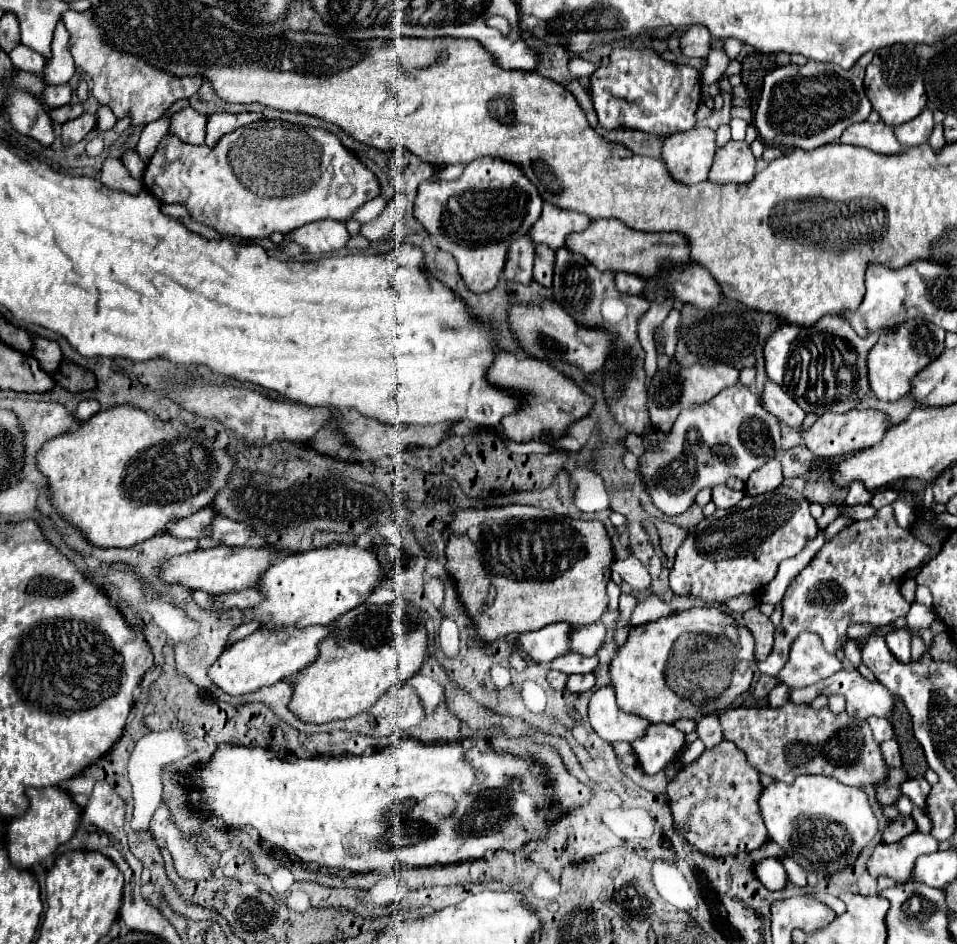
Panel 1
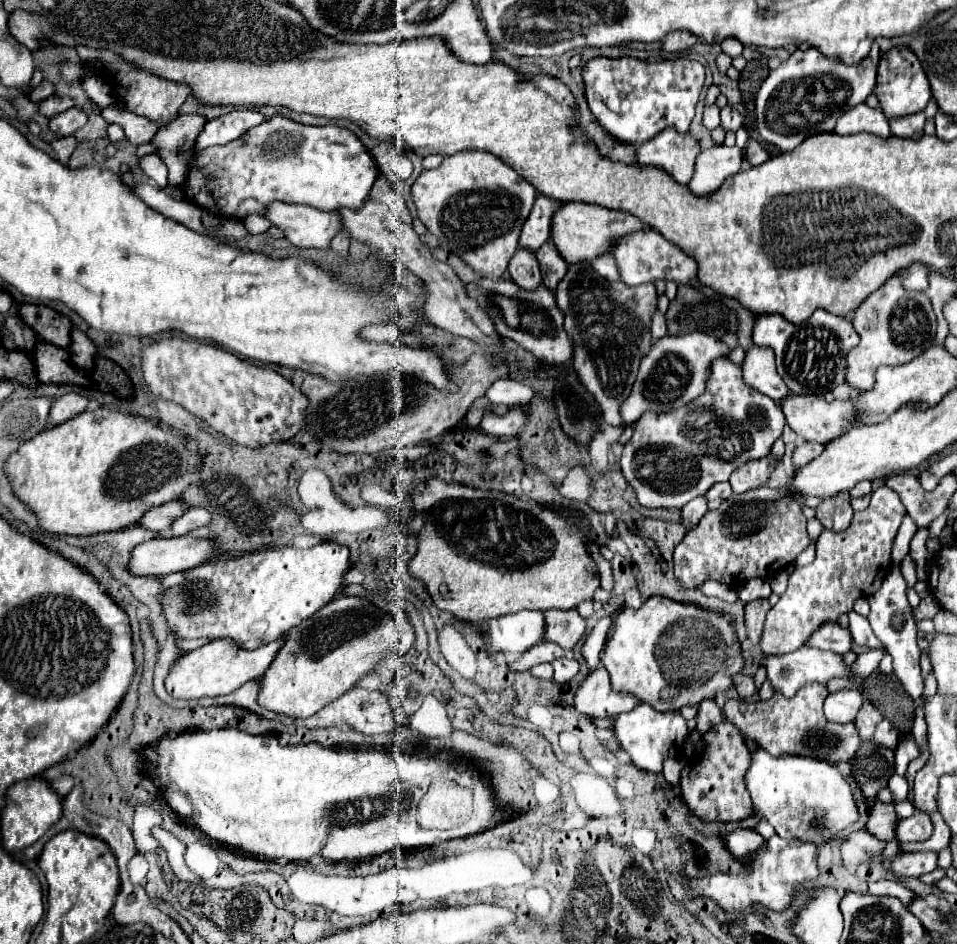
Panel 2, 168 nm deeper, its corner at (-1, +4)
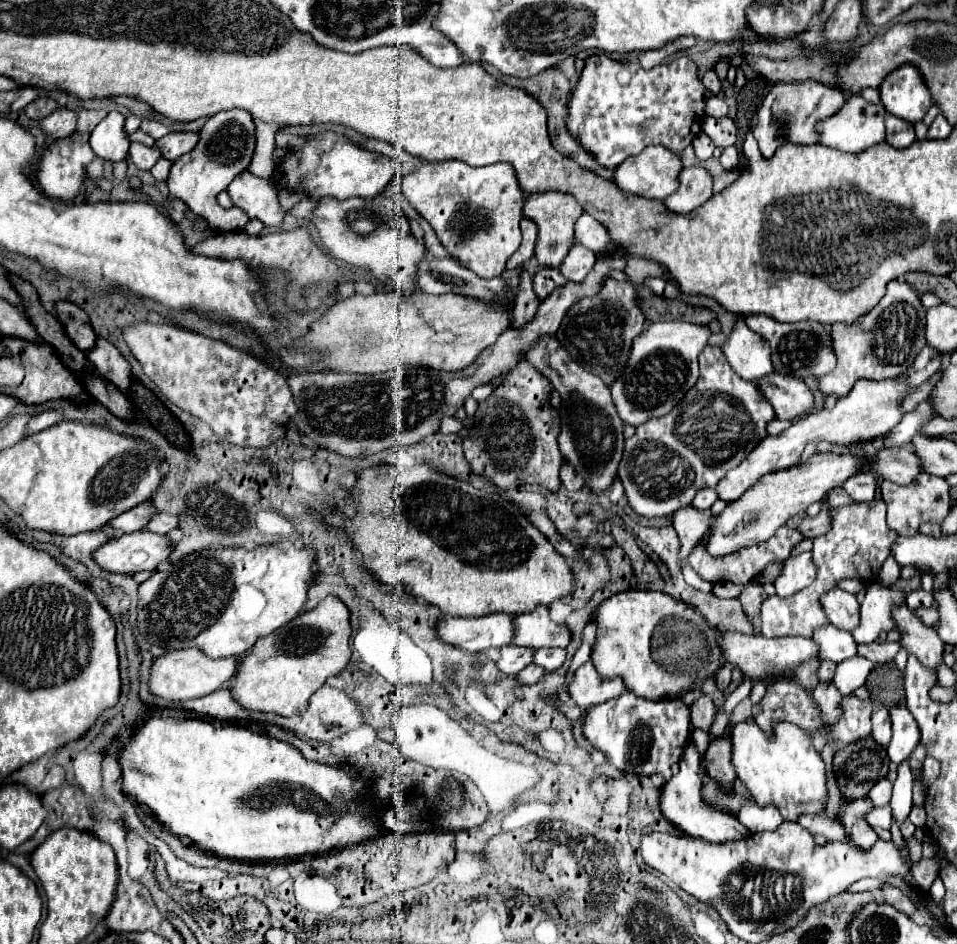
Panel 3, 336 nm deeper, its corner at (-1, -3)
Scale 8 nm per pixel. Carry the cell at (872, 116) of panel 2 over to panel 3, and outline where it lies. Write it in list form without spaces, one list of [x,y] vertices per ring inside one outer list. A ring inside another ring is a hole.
[[[852,96],[850,102],[846,102],[846,106],[838,114],[820,122],[822,142],[824,142],[824,146],[830,146],[830,148],[836,148],[842,152],[866,150],[884,140],[884,134],[886,134],[884,132],[884,116],[886,116],[886,112],[882,110],[882,104],[868,104],[860,96]]]

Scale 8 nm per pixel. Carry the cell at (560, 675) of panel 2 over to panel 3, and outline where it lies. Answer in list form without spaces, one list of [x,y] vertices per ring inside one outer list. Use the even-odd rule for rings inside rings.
[[[540,648],[534,654],[534,662],[546,672],[556,672],[566,662],[566,650],[562,648]]]

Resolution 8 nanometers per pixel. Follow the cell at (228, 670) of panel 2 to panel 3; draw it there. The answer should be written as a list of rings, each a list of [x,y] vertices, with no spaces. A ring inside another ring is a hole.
[[[186,648],[186,650],[170,650],[168,654],[156,658],[150,674],[150,692],[158,698],[182,702],[208,696],[220,688],[228,688],[232,676],[238,672],[240,658],[208,658],[202,650]]]

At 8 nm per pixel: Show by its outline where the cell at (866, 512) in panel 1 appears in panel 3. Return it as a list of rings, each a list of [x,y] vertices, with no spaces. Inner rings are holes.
[[[824,502],[822,504],[822,510],[816,518],[804,518],[802,524],[798,526],[798,530],[806,536],[806,538],[818,538],[818,536],[824,536],[832,530],[832,516],[830,516],[830,504]]]

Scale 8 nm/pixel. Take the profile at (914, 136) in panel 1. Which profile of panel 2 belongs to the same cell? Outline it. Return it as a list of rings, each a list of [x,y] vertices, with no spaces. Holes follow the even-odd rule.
[[[924,113],[918,115],[904,115],[902,119],[890,119],[890,131],[896,137],[906,137],[906,139],[920,139],[924,135]]]

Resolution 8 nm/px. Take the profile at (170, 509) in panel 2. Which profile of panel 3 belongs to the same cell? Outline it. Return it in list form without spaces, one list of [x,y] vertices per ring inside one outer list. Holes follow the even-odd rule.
[[[142,502],[134,510],[128,510],[126,514],[120,514],[120,518],[114,518],[110,526],[114,528],[116,534],[132,534],[132,532],[142,532],[146,530],[148,522],[158,514],[152,502]]]

